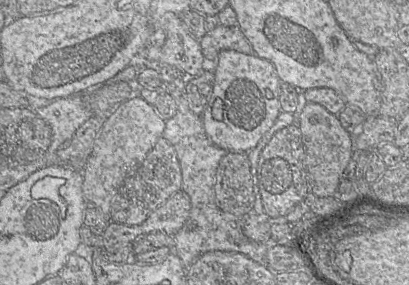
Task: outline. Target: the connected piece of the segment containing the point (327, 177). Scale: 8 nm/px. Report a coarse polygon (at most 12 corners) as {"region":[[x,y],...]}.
{"region":[[306,103],[295,123],[311,192],[333,196],[353,153],[337,115]]}

